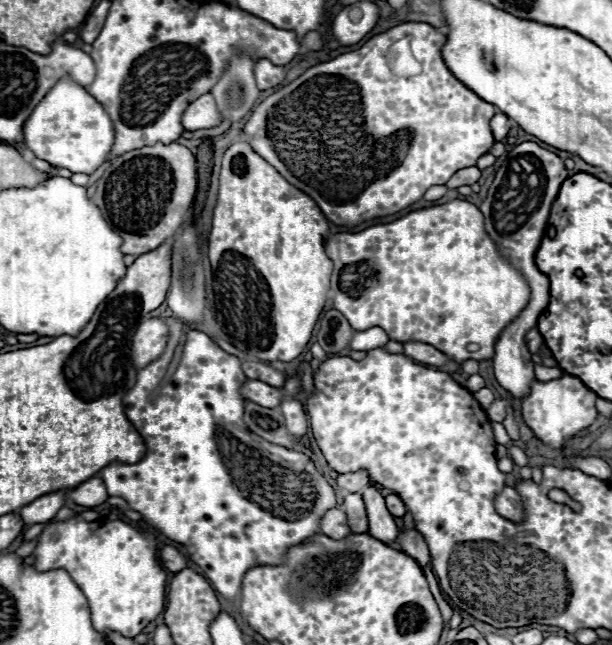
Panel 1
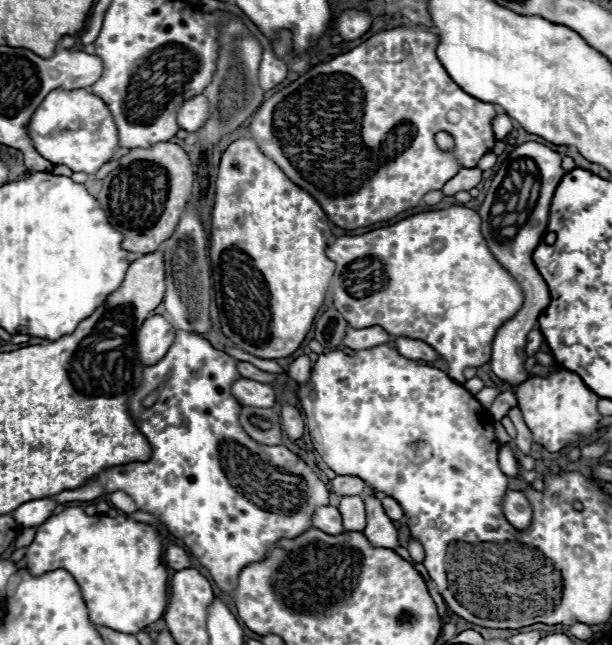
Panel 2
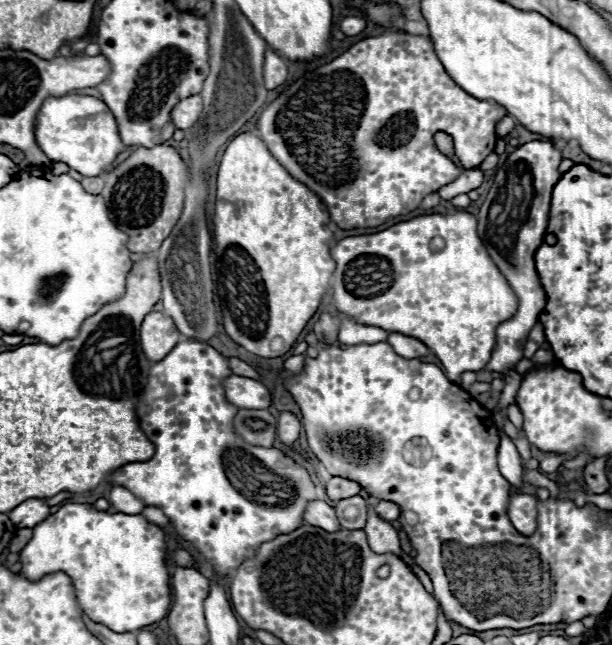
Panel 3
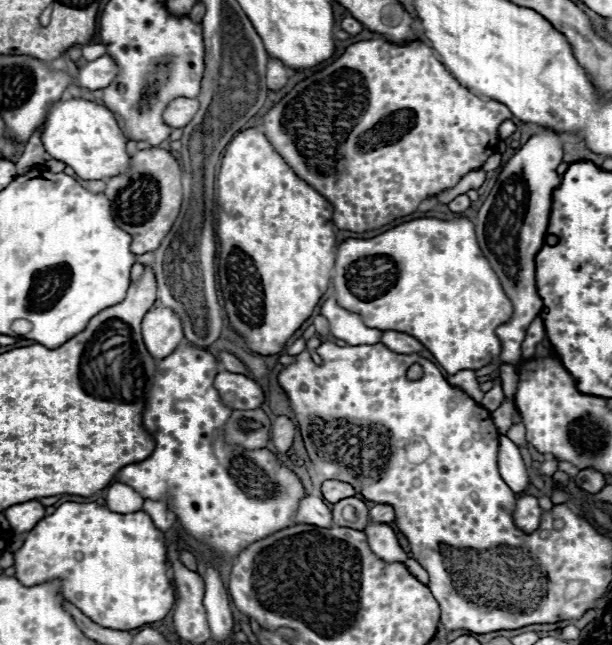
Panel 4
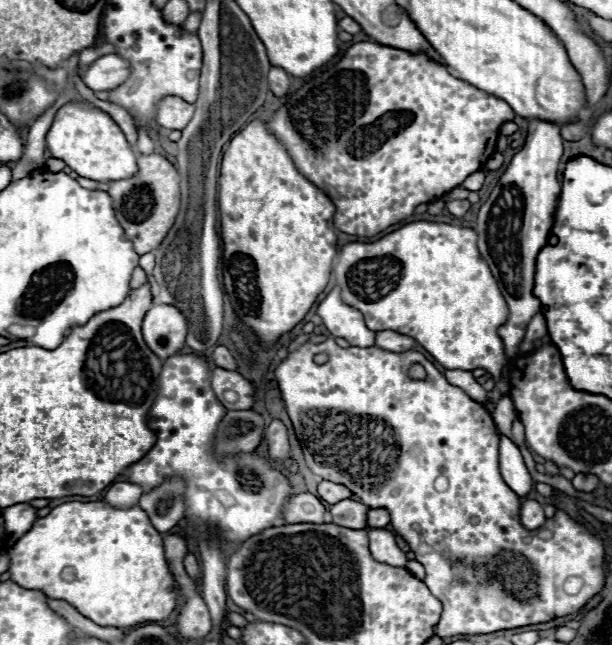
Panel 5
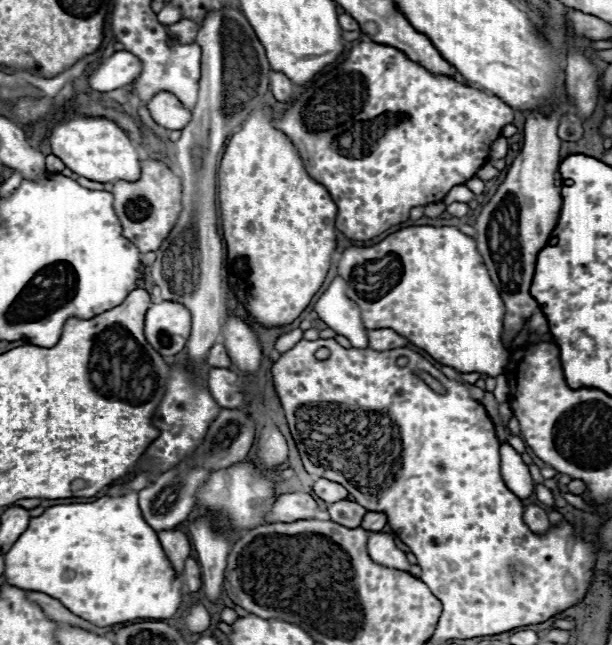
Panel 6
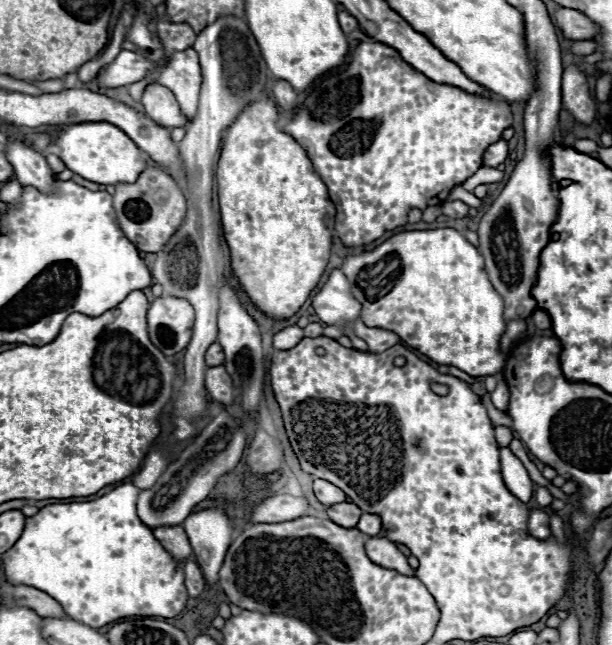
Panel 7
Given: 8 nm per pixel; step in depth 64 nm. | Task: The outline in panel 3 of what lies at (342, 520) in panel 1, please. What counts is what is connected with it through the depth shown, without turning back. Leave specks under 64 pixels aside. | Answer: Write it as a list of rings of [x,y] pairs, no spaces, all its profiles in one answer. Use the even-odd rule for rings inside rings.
[[[312,500],[312,502],[308,502],[308,506],[306,506],[304,514],[302,514],[302,520],[304,520],[304,524],[320,526],[322,530],[328,530],[328,532],[336,532],[336,530],[340,528],[334,508],[328,506],[328,504],[322,502],[322,500]]]

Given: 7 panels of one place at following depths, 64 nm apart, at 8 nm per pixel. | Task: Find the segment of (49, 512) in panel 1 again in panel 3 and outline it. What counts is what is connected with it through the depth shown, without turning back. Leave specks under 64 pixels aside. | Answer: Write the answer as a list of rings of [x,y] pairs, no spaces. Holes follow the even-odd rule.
[[[26,500],[20,506],[16,506],[14,510],[10,510],[8,518],[20,530],[34,528],[36,524],[40,524],[48,516],[48,510],[50,510],[50,506],[44,500]]]

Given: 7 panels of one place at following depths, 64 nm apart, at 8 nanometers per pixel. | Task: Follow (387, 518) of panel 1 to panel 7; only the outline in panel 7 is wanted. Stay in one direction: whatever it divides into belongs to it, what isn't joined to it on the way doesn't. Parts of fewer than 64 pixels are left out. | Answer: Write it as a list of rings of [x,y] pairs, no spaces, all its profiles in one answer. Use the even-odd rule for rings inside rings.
[[[372,536],[366,540],[364,544],[366,548],[366,554],[368,558],[382,566],[382,568],[388,568],[388,570],[396,570],[404,576],[414,576],[414,570],[408,566],[408,560],[406,556],[396,548],[394,542],[390,542],[388,538],[382,538],[382,536]]]

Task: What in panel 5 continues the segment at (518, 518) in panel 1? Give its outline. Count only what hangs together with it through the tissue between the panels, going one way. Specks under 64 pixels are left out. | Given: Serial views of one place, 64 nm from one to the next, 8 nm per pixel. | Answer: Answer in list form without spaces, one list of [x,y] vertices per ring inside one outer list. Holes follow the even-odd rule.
[[[524,500],[522,502],[522,512],[520,512],[520,522],[528,530],[536,530],[546,522],[544,508],[536,500]]]

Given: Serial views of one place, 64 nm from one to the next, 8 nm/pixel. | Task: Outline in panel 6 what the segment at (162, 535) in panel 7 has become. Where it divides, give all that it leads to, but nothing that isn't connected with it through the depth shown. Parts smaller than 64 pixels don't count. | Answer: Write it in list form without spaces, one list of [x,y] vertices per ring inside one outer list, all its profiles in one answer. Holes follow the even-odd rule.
[[[162,530],[162,532],[158,532],[158,538],[160,538],[162,548],[168,554],[174,570],[178,574],[182,574],[184,560],[190,556],[190,542],[188,542],[186,534],[180,530]]]

